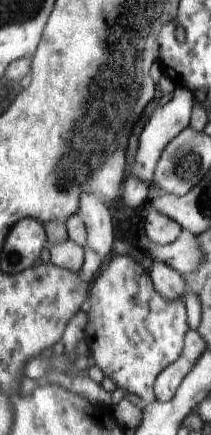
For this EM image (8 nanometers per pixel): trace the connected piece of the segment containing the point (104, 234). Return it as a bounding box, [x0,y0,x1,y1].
[77,191,113,260]

